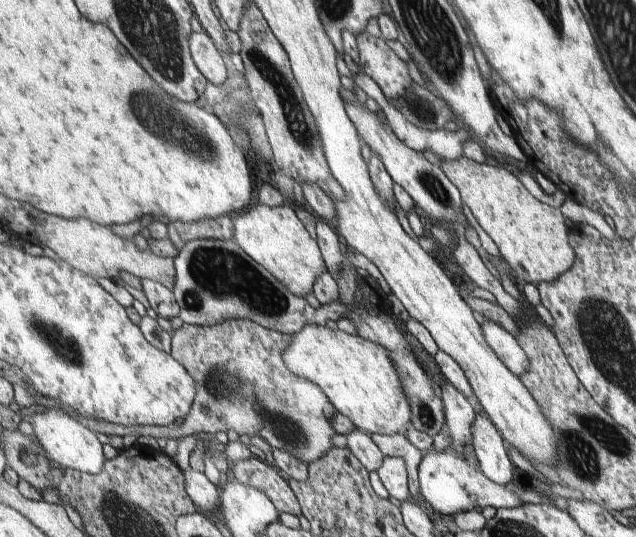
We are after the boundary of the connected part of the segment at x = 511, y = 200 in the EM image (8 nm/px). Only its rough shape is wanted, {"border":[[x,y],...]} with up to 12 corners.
{"border":[[506,167],[441,168],[520,281],[573,266],[559,208]]}

